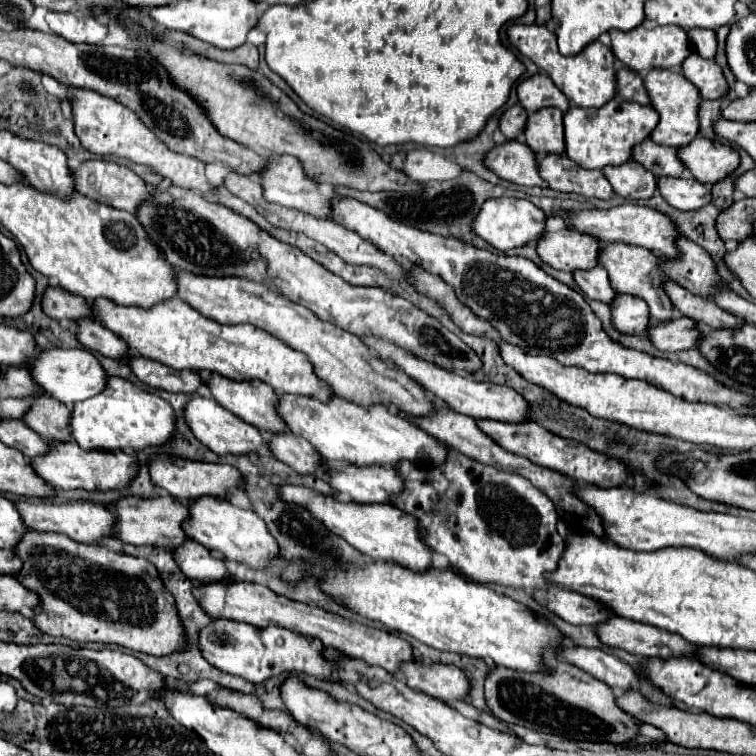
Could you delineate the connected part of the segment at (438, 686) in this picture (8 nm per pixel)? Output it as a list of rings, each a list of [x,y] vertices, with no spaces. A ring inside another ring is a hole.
[[[411,661],[411,665],[401,665],[401,671],[407,675],[411,689],[445,701],[447,705],[463,701],[471,693],[469,679],[455,665],[435,665],[431,661],[419,665],[419,661]]]

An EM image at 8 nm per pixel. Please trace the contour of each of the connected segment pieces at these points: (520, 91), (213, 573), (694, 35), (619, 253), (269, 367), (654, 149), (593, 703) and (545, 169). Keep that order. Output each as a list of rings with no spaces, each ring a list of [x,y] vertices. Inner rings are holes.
[[[537,73],[533,77],[523,79],[517,85],[517,99],[527,109],[527,113],[535,113],[543,107],[559,107],[561,111],[569,107],[567,97],[555,87],[555,83],[545,73]]]
[[[187,539],[187,543],[175,549],[173,557],[191,581],[195,579],[201,585],[211,585],[213,581],[233,581],[225,563],[213,557],[209,549],[195,543],[193,539]]]
[[[689,29],[689,39],[695,45],[695,51],[705,57],[705,59],[713,59],[715,57],[715,49],[717,49],[717,37],[715,31],[709,29]]]
[[[599,243],[599,257],[597,259],[599,259],[599,265],[607,269],[611,287],[617,293],[631,293],[631,295],[643,299],[649,305],[651,323],[665,321],[667,317],[677,317],[669,297],[661,289],[665,275],[659,271],[659,261],[661,261],[659,255],[655,255],[649,249],[627,245],[627,243]]]
[[[171,297],[171,301],[163,301],[149,311],[139,307],[121,307],[113,301],[97,299],[93,303],[93,317],[123,337],[131,349],[139,349],[141,357],[151,357],[169,365],[171,369],[209,371],[233,381],[259,379],[271,385],[275,393],[317,397],[323,403],[327,403],[333,393],[331,387],[315,375],[313,363],[303,353],[289,349],[283,345],[283,341],[263,333],[261,329],[251,329],[251,325],[219,325],[179,297]]]
[[[645,139],[643,143],[635,145],[631,151],[631,159],[641,163],[647,171],[651,171],[655,177],[669,175],[669,177],[679,177],[683,173],[683,165],[675,155],[675,149],[657,145],[651,139]]]
[[[555,661],[555,673],[547,677],[495,667],[485,679],[485,699],[497,719],[543,733],[555,733],[569,741],[625,745],[633,743],[639,735],[641,721],[617,705],[613,689],[565,661]]]
[[[547,153],[537,161],[539,175],[555,191],[579,193],[585,197],[609,199],[613,189],[599,169],[583,169],[567,155]]]

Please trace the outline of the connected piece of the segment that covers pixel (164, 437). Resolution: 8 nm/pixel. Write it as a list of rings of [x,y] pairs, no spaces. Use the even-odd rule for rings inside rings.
[[[109,377],[103,393],[75,403],[71,431],[73,439],[83,449],[143,451],[147,447],[163,447],[175,441],[175,411],[169,401],[141,391],[135,383],[121,377]]]

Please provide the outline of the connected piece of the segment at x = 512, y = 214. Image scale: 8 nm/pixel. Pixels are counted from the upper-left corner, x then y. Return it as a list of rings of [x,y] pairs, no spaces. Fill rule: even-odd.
[[[501,197],[501,199],[487,199],[481,205],[481,211],[471,219],[471,231],[497,251],[507,251],[537,241],[545,231],[545,221],[547,221],[545,213],[531,201]]]

